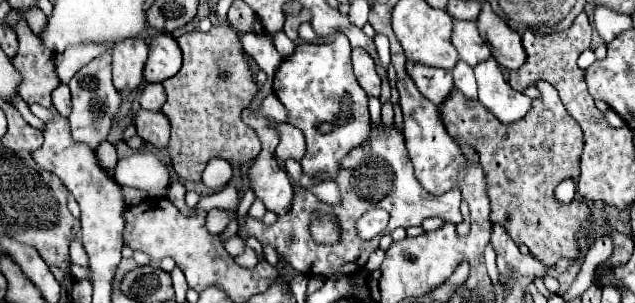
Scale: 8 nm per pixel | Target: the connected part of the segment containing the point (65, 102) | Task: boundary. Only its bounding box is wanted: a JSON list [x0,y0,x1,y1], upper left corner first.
[53,83,71,117]

